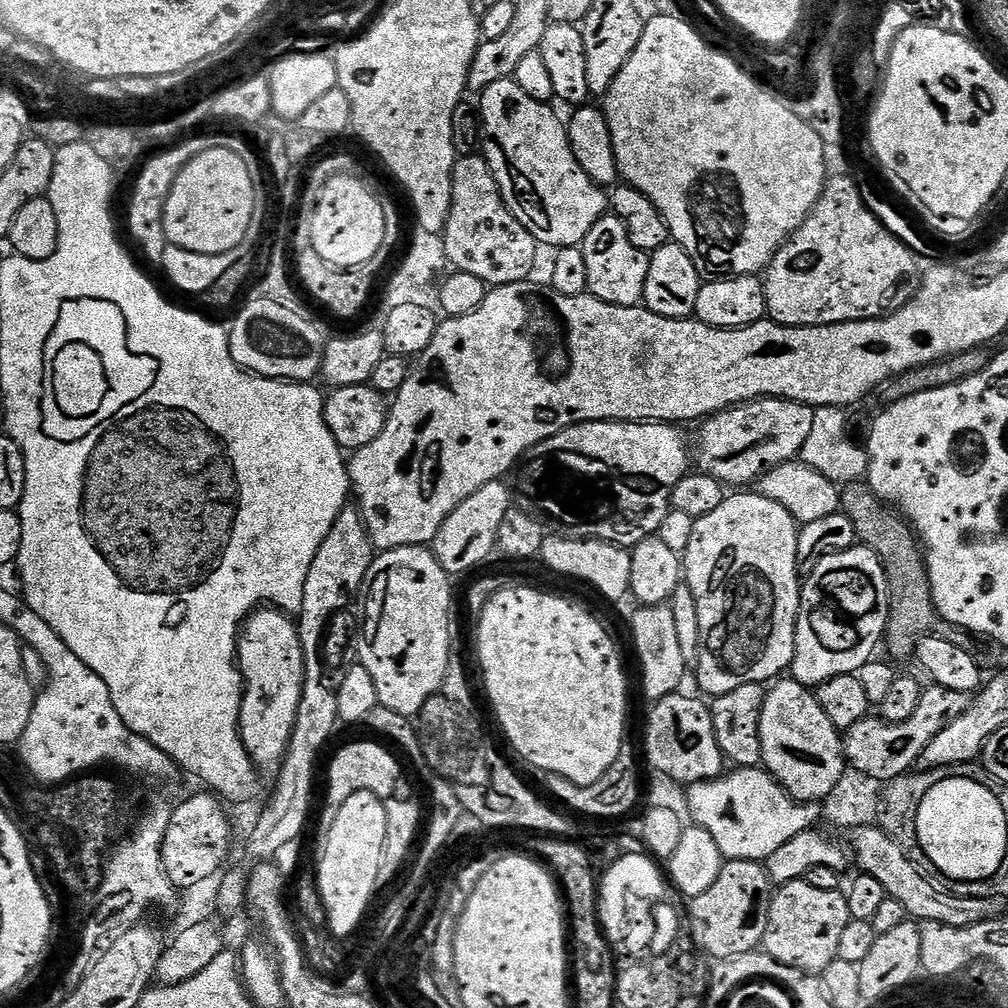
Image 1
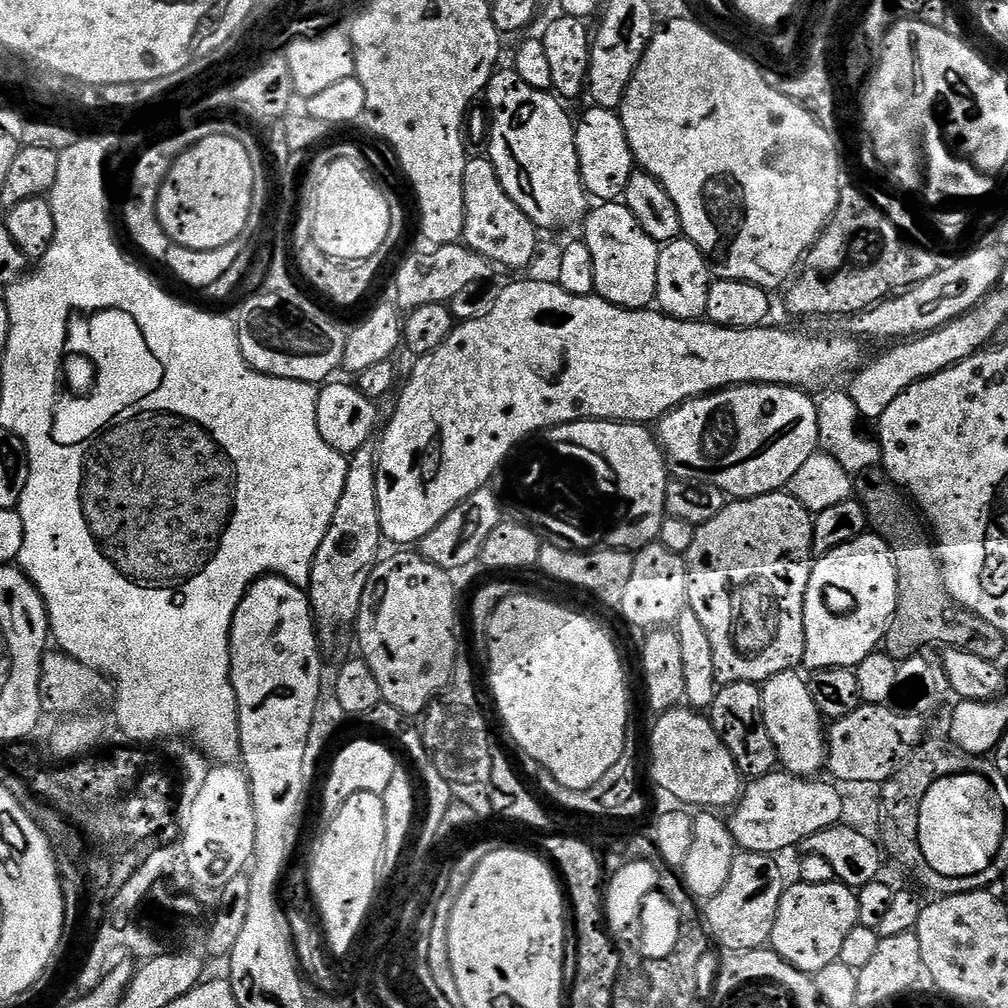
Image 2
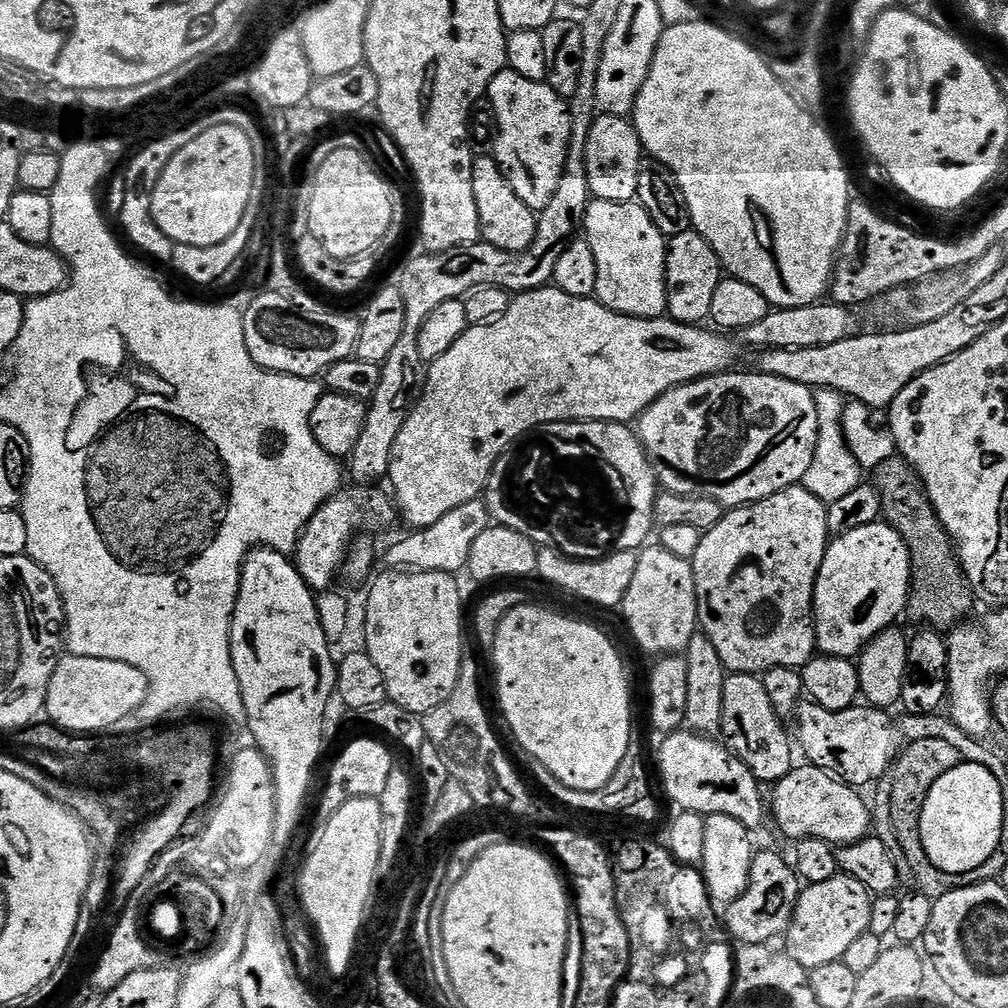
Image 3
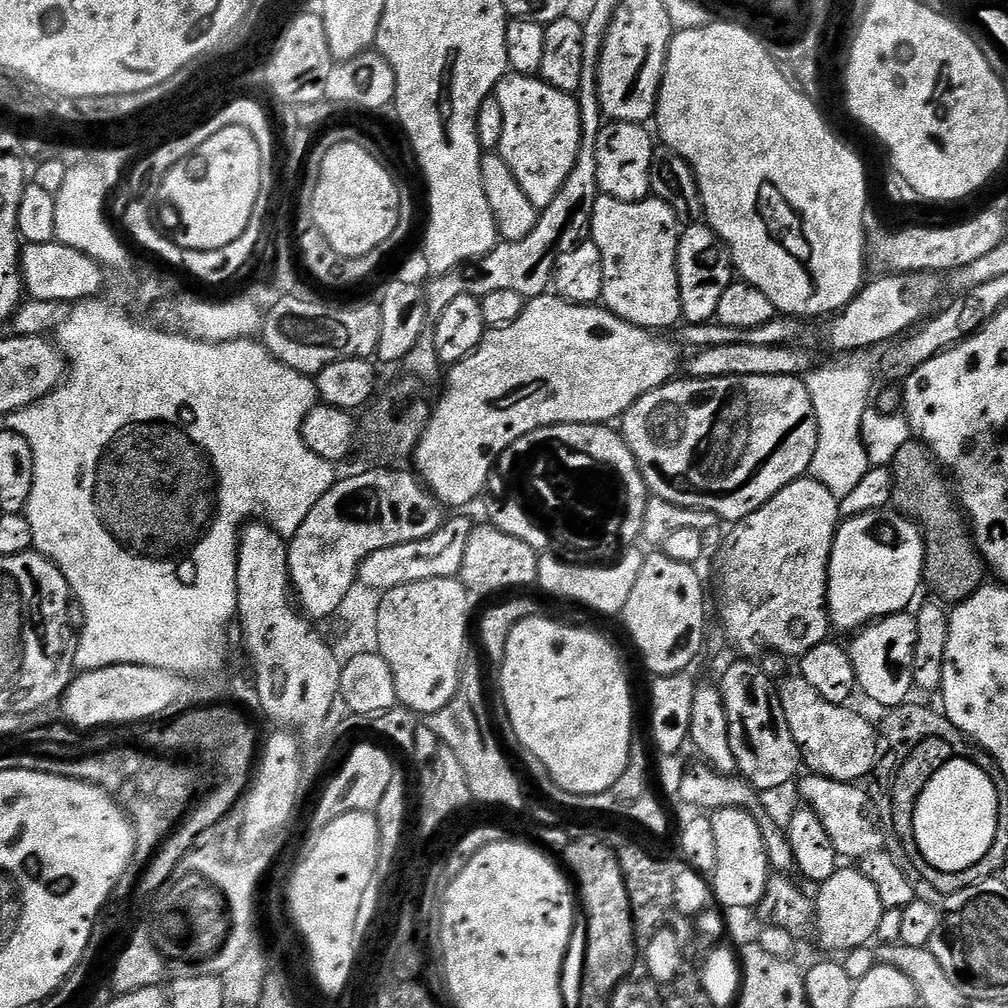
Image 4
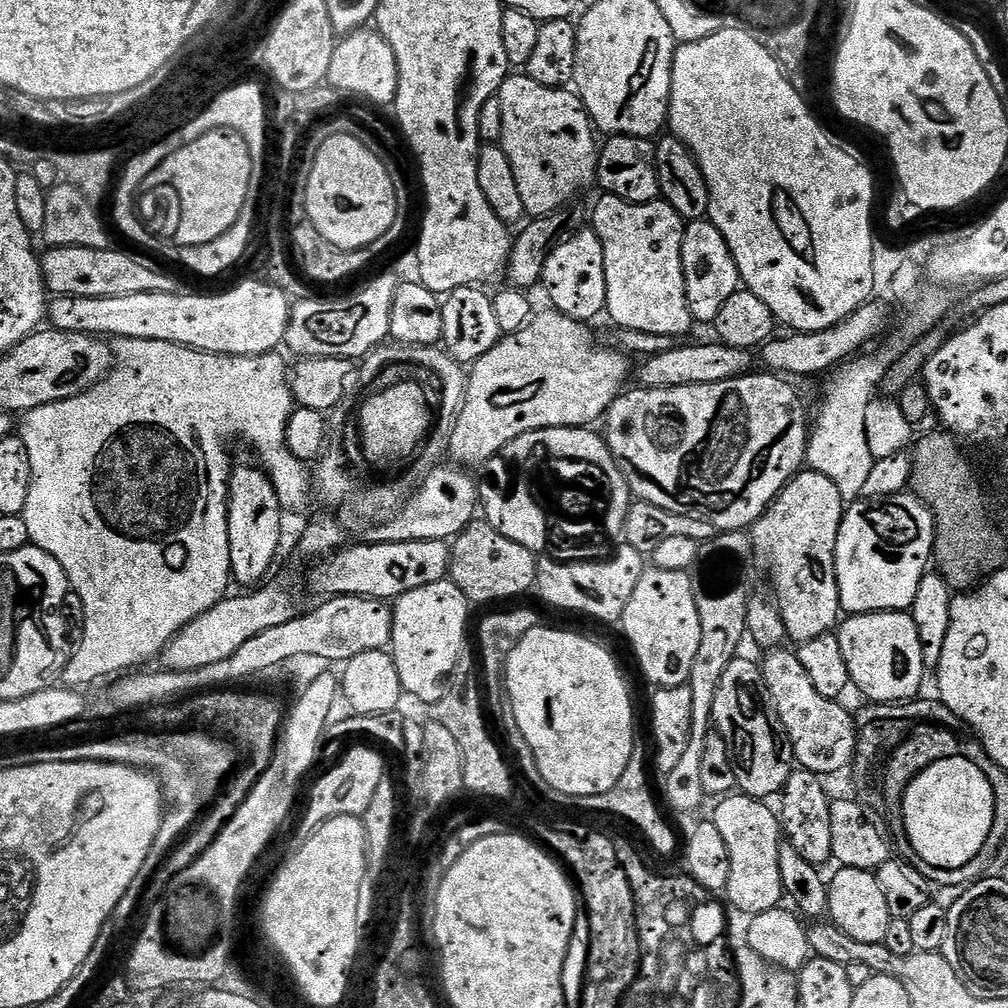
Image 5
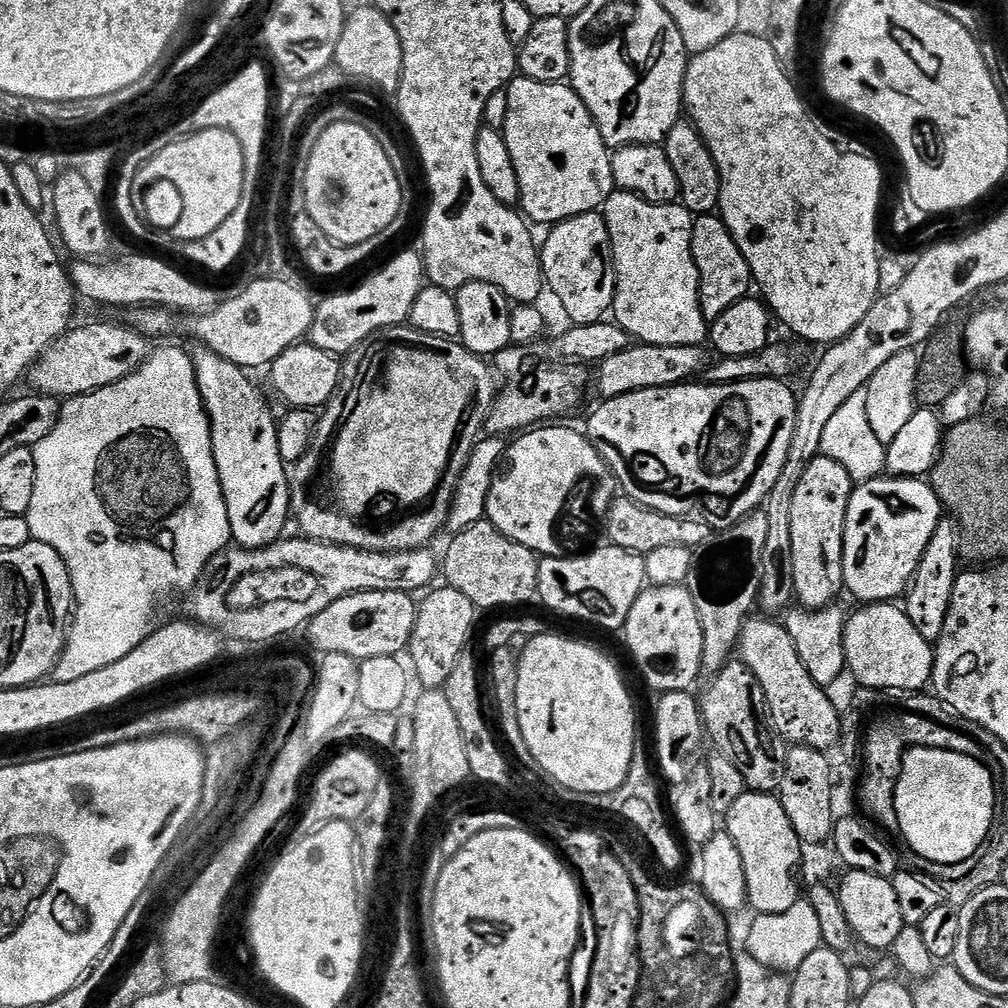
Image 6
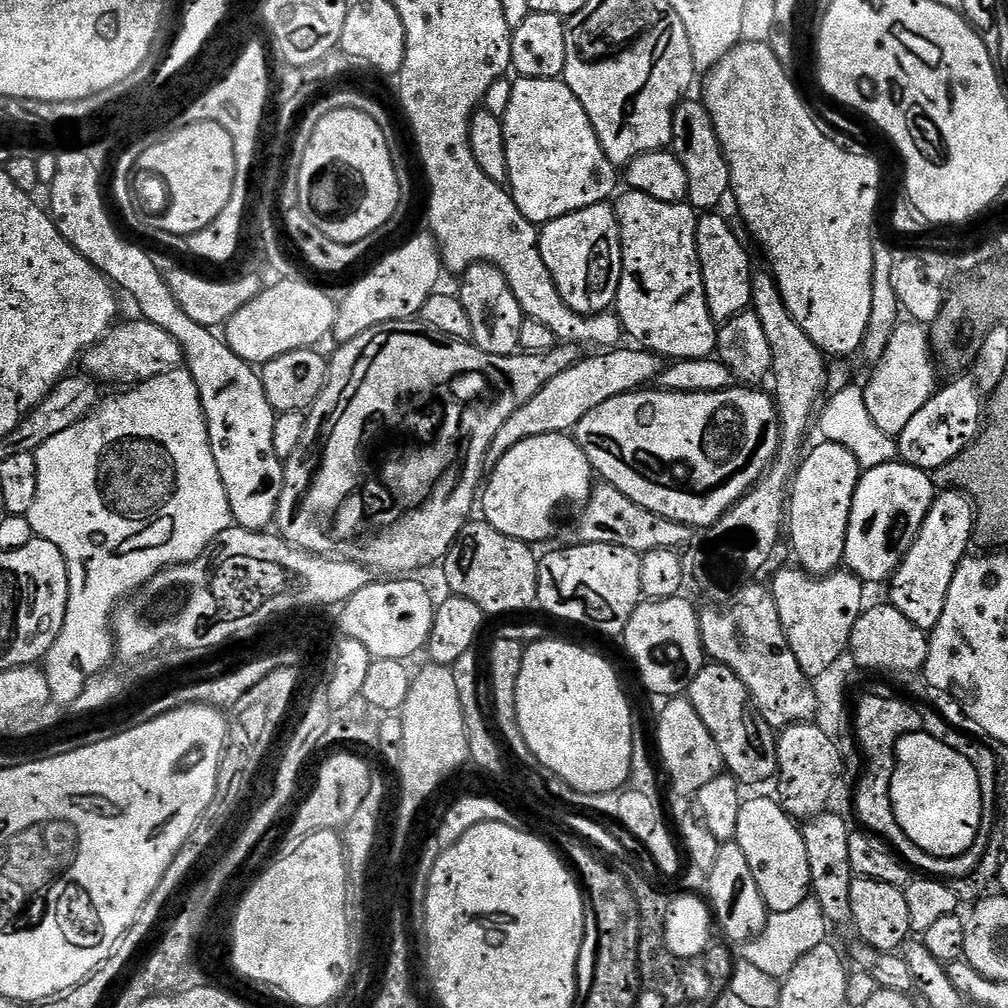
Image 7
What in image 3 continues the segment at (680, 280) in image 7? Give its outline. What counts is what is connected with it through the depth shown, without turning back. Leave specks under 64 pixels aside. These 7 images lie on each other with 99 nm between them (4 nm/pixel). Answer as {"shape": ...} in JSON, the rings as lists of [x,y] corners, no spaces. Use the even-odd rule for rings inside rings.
{"shape":[[[593,199],[586,210],[582,232],[590,250],[594,250],[594,263],[598,265],[595,299],[623,316],[661,319],[668,311],[668,240],[662,230],[658,230],[648,211],[631,200],[610,202]]]}

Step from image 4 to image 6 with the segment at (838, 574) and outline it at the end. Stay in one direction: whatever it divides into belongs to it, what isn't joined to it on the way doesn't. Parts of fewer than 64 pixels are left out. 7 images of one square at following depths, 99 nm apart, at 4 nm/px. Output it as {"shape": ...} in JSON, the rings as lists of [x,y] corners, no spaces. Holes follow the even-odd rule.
{"shape":[[[885,474],[879,480],[855,485],[844,527],[844,588],[864,604],[899,601],[916,577],[922,554],[926,554],[926,546],[930,546],[930,538],[941,519],[942,505],[927,479]]]}

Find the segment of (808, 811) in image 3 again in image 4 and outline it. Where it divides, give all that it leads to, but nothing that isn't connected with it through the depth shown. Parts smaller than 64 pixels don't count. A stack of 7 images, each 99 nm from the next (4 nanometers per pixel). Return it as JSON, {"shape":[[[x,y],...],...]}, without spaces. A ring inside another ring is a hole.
{"shape":[[[808,774],[799,784],[800,796],[804,799],[801,801],[806,802],[807,807],[814,810],[814,814],[818,814],[818,822],[826,826],[826,834],[830,834],[830,842],[834,842],[834,850],[841,858],[848,859],[849,856],[852,859],[849,861],[859,862],[866,854],[883,849],[884,834],[879,814],[875,810],[874,802],[859,783],[847,784],[825,776]]]}

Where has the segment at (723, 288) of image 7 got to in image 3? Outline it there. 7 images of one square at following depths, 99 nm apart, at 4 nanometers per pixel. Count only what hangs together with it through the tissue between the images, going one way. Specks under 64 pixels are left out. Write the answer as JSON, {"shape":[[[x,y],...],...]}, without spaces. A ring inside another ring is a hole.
{"shape":[[[689,230],[668,240],[666,258],[666,286],[668,287],[667,315],[679,324],[703,325],[710,317],[710,305],[714,303],[714,290],[718,290],[722,269],[718,254],[694,230]]]}

